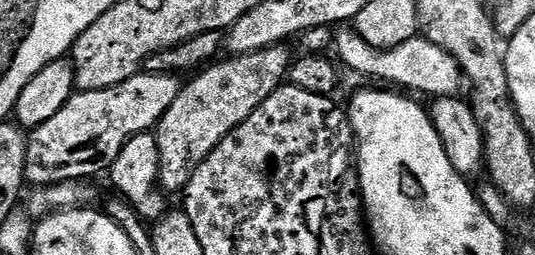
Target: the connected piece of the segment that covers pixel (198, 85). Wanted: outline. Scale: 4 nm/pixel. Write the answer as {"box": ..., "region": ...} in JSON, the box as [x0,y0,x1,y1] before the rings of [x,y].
{"box":[155,44,291,193],"region":[[[276,44],[251,54],[230,55],[229,60],[222,59],[198,71],[190,79],[194,80],[182,87],[175,102],[171,102],[171,110],[163,114],[155,129],[161,163],[160,183],[166,193],[180,193],[185,189],[191,174],[195,174],[211,150],[215,150],[231,130],[251,118],[257,107],[286,83],[291,63],[287,49],[285,44]]]}

